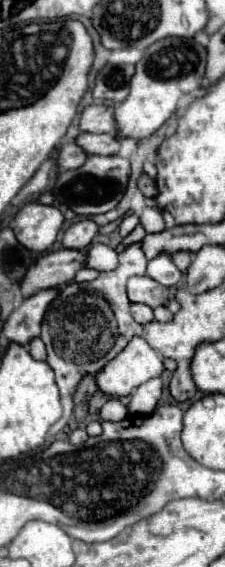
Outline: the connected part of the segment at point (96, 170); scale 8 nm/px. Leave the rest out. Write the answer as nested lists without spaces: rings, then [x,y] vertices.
[[[88,156],[84,166],[68,172],[60,172],[56,178],[56,184],[52,188],[52,194],[60,204],[66,204],[74,214],[78,216],[94,216],[104,214],[120,202],[120,198],[126,192],[130,176],[130,162],[128,158],[118,156]]]

